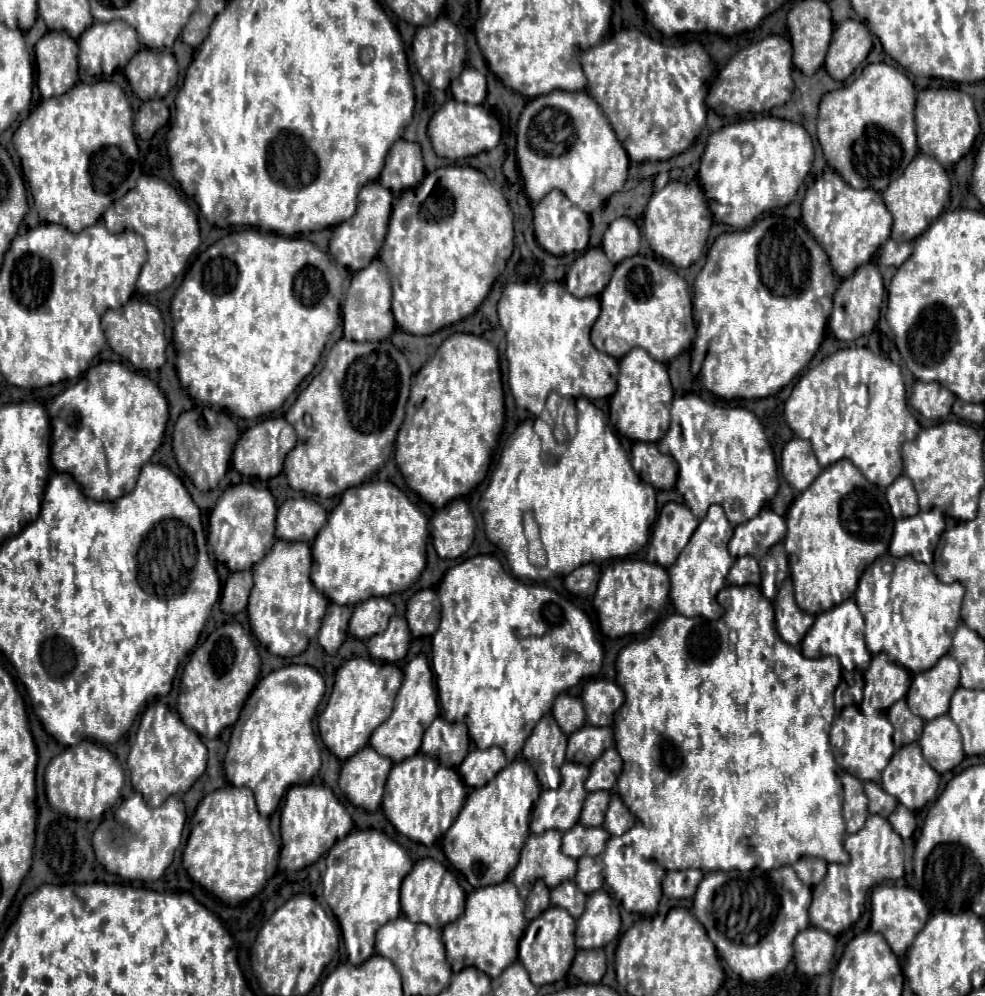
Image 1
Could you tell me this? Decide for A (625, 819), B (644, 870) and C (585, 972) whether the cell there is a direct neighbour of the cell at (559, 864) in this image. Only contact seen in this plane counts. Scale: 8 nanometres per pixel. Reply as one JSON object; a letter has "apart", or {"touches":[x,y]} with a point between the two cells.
{"A":"apart","B":"apart","C":"apart"}

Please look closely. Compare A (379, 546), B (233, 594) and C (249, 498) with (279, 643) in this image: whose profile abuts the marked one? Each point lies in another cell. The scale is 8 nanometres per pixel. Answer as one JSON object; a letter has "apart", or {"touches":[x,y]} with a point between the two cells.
{"A":{"touches":[311,579]},"B":{"touches":[250,590]},"C":{"touches":[264,556]}}

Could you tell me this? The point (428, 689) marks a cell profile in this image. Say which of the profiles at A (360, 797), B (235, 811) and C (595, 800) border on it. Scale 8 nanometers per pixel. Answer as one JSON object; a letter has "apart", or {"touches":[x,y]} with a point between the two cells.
{"A":{"touches":[381,754]},"B":"apart","C":"apart"}

